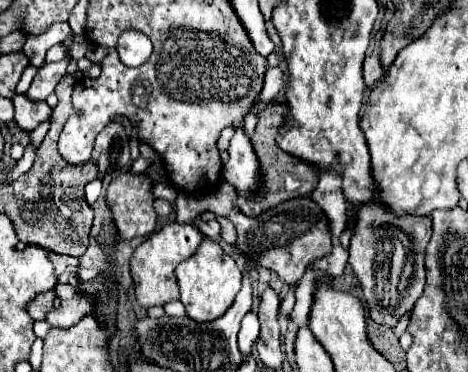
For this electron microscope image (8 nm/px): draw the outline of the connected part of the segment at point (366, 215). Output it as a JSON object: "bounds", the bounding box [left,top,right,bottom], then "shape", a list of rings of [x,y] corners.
{"bounds":[348,202,432,328],"shape":[[[378,202],[358,206],[358,222],[348,248],[348,264],[362,286],[370,318],[380,326],[394,328],[398,320],[412,310],[424,290],[424,250],[432,234],[432,226],[428,226],[428,222],[428,218],[414,216],[398,218]]]}

